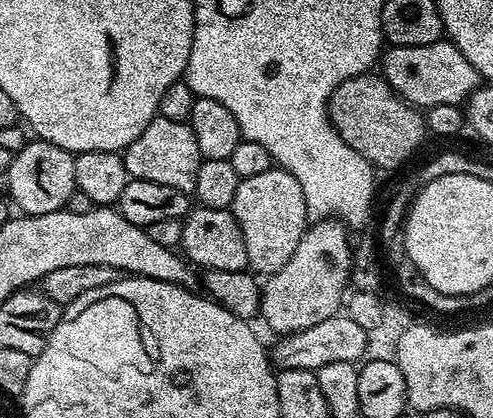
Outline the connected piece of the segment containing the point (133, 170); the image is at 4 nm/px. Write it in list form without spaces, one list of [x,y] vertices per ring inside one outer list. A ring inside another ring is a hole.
[[[158,115],[146,127],[146,131],[142,131],[142,135],[138,135],[138,139],[134,139],[134,143],[123,150],[122,156],[129,178],[166,183],[166,187],[174,187],[189,195],[195,194],[198,167],[202,158],[191,124]]]

